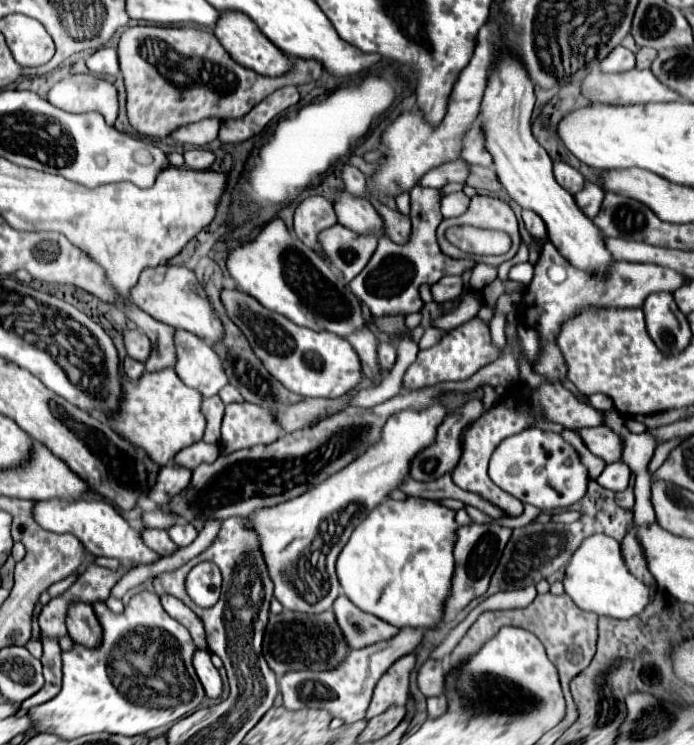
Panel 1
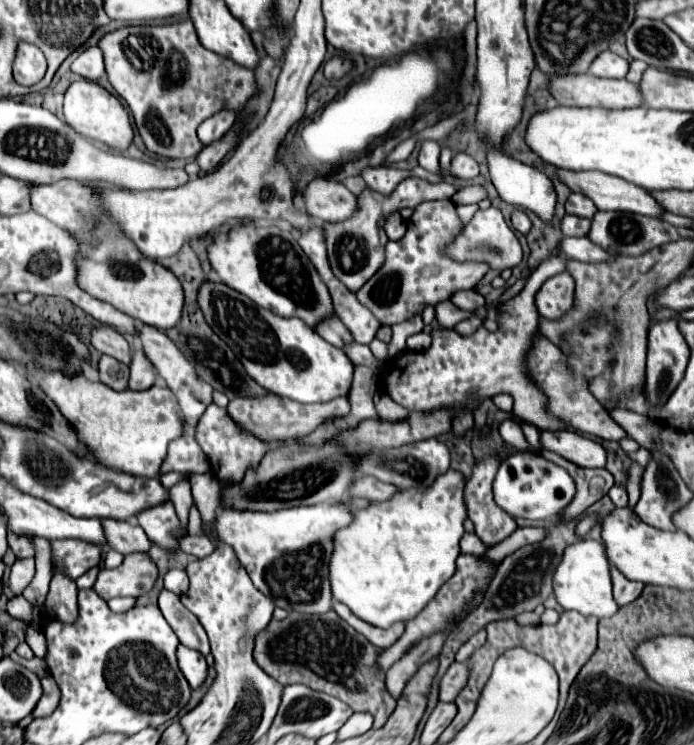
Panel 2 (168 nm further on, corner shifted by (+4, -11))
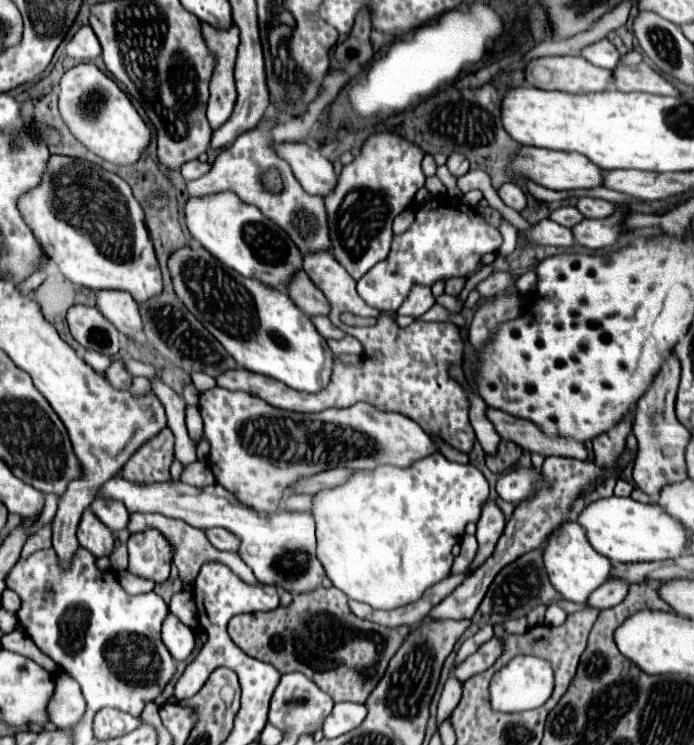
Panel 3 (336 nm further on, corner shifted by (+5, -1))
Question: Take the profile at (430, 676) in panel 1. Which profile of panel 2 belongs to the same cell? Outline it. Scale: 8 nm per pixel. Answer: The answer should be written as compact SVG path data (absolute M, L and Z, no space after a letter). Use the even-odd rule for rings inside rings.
M454 661L440 681L440 701L454 701L458 693L466 687L468 677L470 677L470 661L466 663Z

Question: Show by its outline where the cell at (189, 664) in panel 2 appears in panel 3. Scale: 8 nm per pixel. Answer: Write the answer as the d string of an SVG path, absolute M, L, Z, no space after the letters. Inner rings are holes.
M169 613L163 623L163 643L177 661L187 661L195 649L195 635L185 623Z

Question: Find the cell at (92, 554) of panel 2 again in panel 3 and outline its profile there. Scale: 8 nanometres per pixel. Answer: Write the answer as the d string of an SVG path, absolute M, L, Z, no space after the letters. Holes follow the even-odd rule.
M87 507L77 527L77 539L83 549L89 549L97 559L107 557L113 551L113 533L93 515Z

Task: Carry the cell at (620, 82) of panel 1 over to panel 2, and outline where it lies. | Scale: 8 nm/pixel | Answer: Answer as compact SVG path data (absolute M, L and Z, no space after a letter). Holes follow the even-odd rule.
M574 73L574 75L554 75L548 85L550 95L558 101L558 105L566 107L604 107L604 109L626 109L642 105L642 97L638 95L638 85L626 79L600 79L590 73Z

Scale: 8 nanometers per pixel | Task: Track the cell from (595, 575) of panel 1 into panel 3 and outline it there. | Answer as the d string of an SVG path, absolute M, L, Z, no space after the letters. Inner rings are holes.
M571 521L569 525L561 525L561 529L557 529L549 537L549 541L545 543L543 561L545 561L545 569L549 573L551 585L563 595L563 599L573 601L573 603L587 603L593 589L603 585L609 579L611 569L613 569L611 561L607 557L599 555L591 547L591 543L587 541L585 529L577 521Z

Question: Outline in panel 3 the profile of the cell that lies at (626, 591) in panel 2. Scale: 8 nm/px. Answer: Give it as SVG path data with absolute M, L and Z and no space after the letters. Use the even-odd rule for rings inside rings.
M609 579L599 589L595 589L587 601L587 605L597 609L607 609L619 605L629 593L629 581L625 579Z

